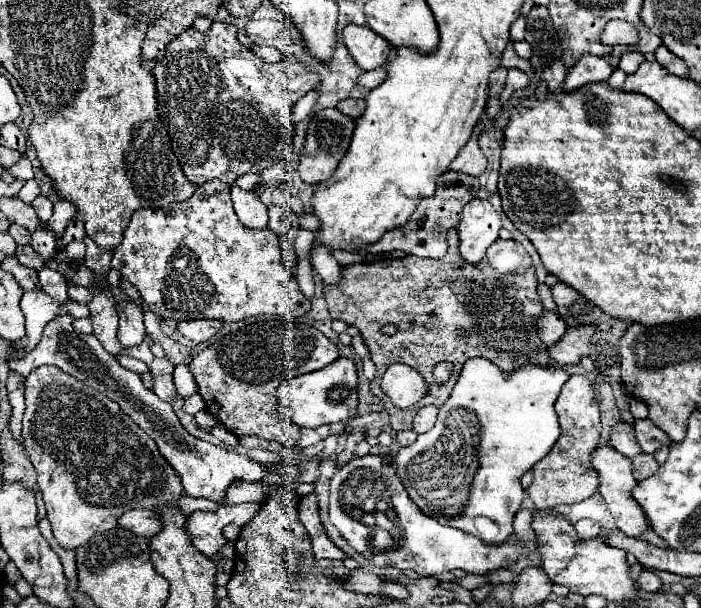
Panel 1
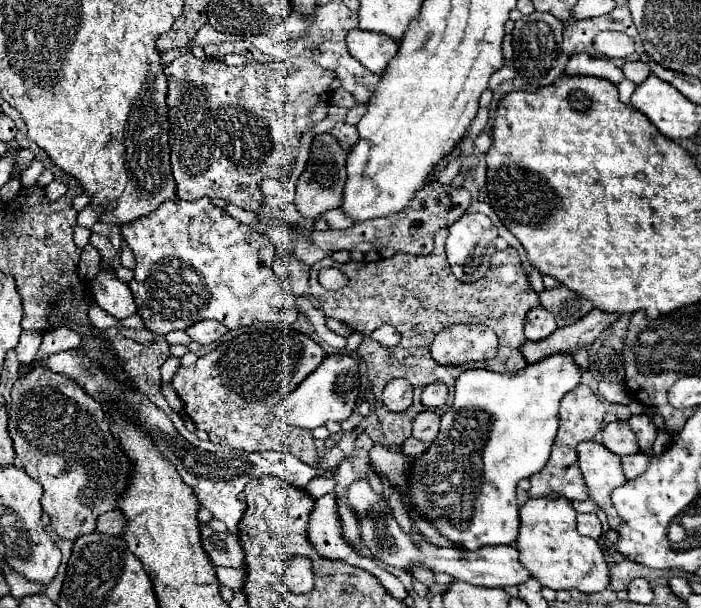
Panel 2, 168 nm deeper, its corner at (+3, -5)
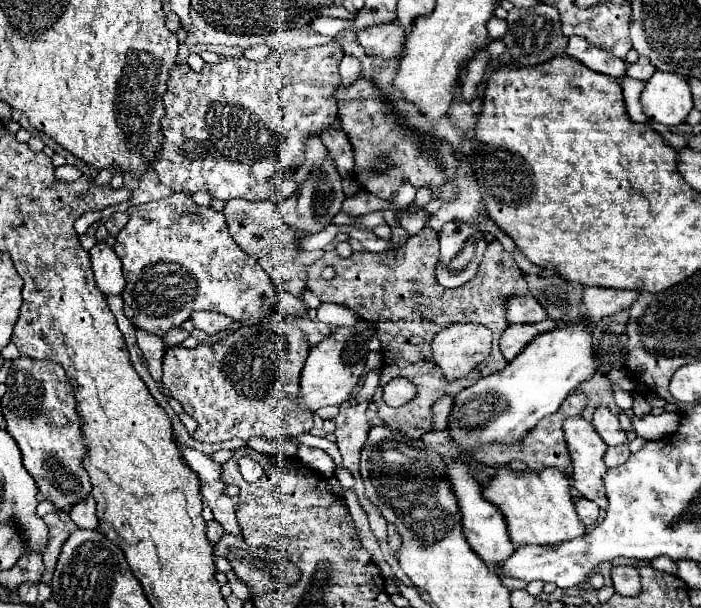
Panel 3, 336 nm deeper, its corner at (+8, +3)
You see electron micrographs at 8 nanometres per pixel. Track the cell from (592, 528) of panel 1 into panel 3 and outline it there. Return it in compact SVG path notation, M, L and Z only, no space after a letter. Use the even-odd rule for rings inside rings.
M580 498L580 500L576 502L576 512L578 512L580 520L582 520L586 526L594 524L596 518L598 518L598 506L596 506L594 502L586 500L586 498Z

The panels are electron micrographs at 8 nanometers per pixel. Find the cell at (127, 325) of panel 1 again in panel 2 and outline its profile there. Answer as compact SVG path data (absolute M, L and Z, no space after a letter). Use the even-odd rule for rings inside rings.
M101 270L91 280L91 292L97 306L119 320L137 312L129 286L107 270Z

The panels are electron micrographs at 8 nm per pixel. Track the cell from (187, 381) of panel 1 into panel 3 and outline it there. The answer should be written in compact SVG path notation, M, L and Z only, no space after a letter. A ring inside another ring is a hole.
M174 192L156 202L130 206L128 218L128 224L116 236L114 252L124 264L124 314L136 328L164 338L172 328L178 328L184 320L188 320L194 310L220 312L232 320L266 318L274 312L276 288L270 276L258 264L256 256L248 256L240 246L234 244L232 236L228 236L228 226L224 224L222 212L210 206L198 206L190 192Z

